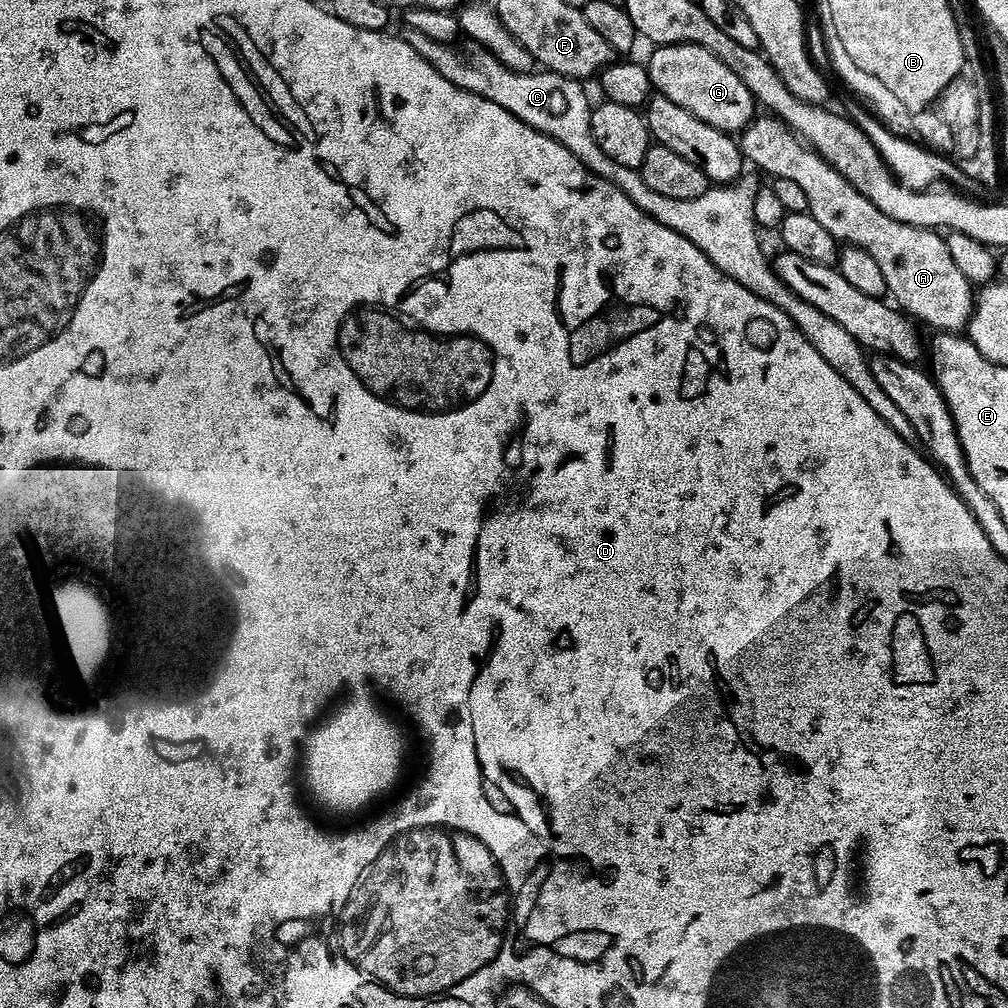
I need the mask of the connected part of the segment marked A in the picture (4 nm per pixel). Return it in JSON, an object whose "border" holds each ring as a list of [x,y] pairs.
{"border":[[[771,114],[757,115],[744,129],[738,143],[749,165],[757,164],[762,171],[769,172],[769,177],[798,182],[806,193],[807,212],[824,229],[830,230],[837,242],[858,246],[874,257],[886,278],[888,296],[913,321],[929,324],[936,332],[960,334],[967,329],[973,314],[974,285],[958,270],[954,258],[950,258],[948,241],[939,231],[906,226],[906,222],[886,218],[870,198],[858,194],[834,166],[827,164],[787,124]]]}

